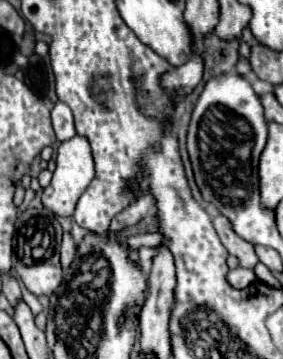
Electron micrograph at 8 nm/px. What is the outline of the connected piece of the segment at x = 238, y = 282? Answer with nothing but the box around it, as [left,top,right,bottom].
[228,268,256,288]

